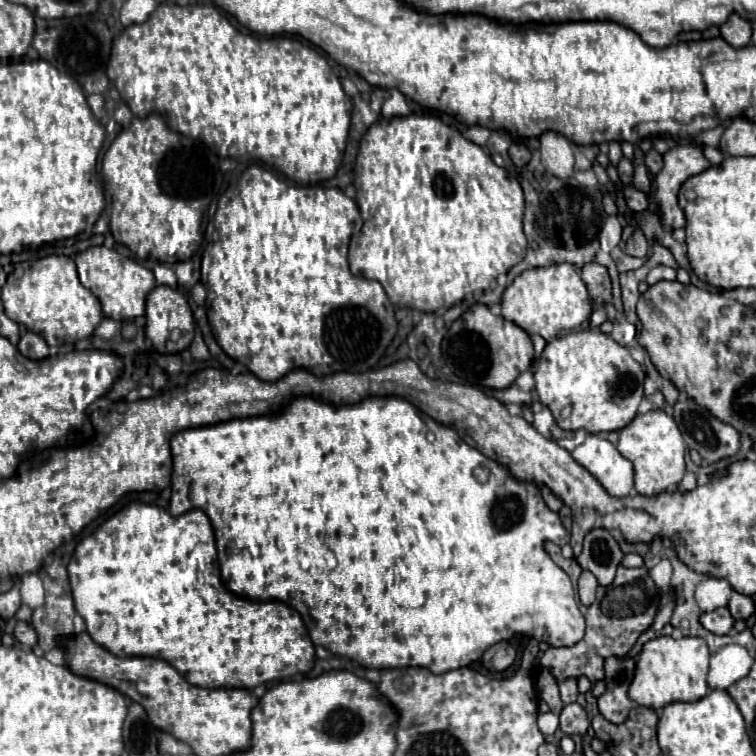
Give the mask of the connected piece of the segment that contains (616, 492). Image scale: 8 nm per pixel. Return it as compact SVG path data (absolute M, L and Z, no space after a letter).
M588 434L584 444L574 448L572 456L578 464L590 470L590 474L608 490L608 494L624 498L632 492L632 462L626 460L608 440L596 434Z

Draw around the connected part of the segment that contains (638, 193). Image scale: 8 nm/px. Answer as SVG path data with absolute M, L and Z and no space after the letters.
M626 186L624 188L624 198L626 198L626 204L628 208L634 212L634 214L640 214L648 208L648 200L646 200L646 194L634 186Z

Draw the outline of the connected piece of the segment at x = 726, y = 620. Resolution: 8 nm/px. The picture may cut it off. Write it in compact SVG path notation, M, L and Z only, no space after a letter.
M716 608L712 612L703 612L699 619L700 623L706 630L712 634L728 634L734 626L734 620L728 612L728 608Z

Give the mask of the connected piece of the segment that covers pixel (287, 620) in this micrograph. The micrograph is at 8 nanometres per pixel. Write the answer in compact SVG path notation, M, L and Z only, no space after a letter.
M132 502L126 508L122 508L118 514L108 518L106 522L100 524L100 528L94 532L94 536L84 538L76 550L74 556L68 564L68 576L70 576L70 586L72 586L72 596L74 596L74 608L76 612L84 618L86 622L86 632L92 636L92 640L112 654L124 658L124 656L152 656L152 658L162 658L170 662L180 674L186 676L186 680L194 686L202 688L254 688L258 684L274 682L274 680L286 680L292 678L294 674L304 674L312 668L314 664L314 644L308 638L304 624L300 620L300 614L286 606L284 602L248 602L248 600L238 600L236 596L228 594L228 590L220 582L220 572L218 572L218 556L216 556L216 542L214 542L214 530L208 520L208 516L202 510L190 510L178 518L170 516L164 508L150 506L150 504L140 504Z

